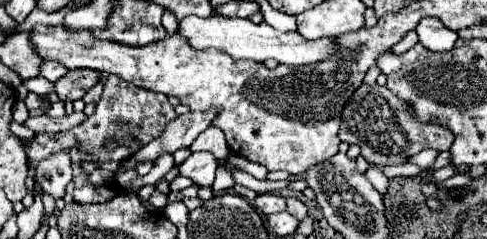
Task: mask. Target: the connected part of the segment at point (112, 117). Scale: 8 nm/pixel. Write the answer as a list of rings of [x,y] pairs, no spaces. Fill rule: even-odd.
[[[110,74],[104,80],[104,94],[102,100],[96,106],[94,116],[90,116],[88,120],[84,120],[82,124],[66,130],[66,132],[56,132],[56,134],[44,134],[38,132],[34,134],[34,138],[30,142],[22,142],[26,158],[28,158],[28,174],[36,180],[36,168],[40,164],[40,160],[58,154],[62,150],[72,150],[76,148],[82,156],[96,156],[96,164],[104,164],[110,160],[124,160],[130,158],[132,154],[136,154],[142,146],[146,146],[152,138],[160,136],[164,126],[176,116],[172,104],[168,102],[168,96],[164,94],[156,94],[150,90],[140,90],[138,86],[132,86],[130,82],[124,82],[120,76]],[[108,138],[116,138],[118,140],[118,148],[112,152],[106,150],[106,140]]]

